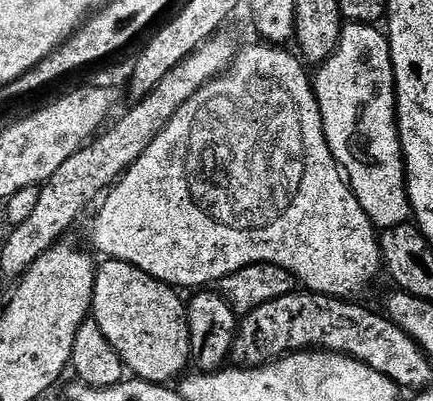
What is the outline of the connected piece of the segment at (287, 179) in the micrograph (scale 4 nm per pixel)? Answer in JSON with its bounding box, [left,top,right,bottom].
[90,42,384,300]

